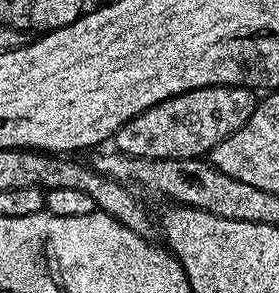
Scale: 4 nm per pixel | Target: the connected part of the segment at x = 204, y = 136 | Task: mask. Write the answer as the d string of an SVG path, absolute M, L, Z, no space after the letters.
M201 87L195 91L185 91L183 95L176 95L172 99L166 99L162 103L158 103L155 107L145 108L136 118L127 121L112 137L113 146L121 151L123 155L130 155L134 159L145 159L147 161L152 159L197 159L199 157L209 156L211 149L213 149L216 144L227 139L232 133L239 131L239 129L252 117L252 113L256 106L256 98L254 99L254 95L255 92L249 87Z

